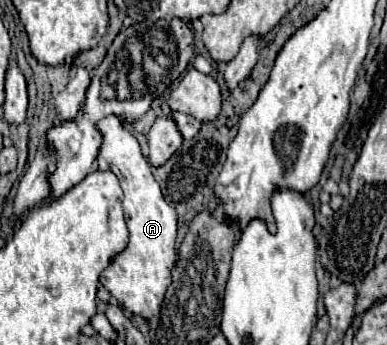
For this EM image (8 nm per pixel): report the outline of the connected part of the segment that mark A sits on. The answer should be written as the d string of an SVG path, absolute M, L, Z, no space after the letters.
M111 115L99 121L99 131L103 133L103 145L97 157L99 169L113 171L123 187L123 209L129 229L127 249L101 273L101 285L133 315L141 315L145 321L159 315L165 291L171 283L171 267L177 259L175 237L177 237L177 213L163 199L161 187L151 175L151 169L141 155L141 147L133 133L129 133L123 123Z

